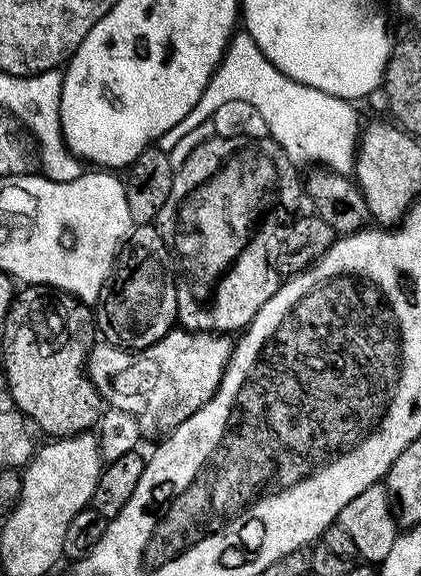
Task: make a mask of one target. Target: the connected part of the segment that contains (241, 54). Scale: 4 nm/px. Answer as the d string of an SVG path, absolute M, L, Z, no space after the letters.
M244 31L234 32L199 103L195 103L195 107L187 111L184 119L179 119L171 131L167 131L155 142L156 148L170 154L187 131L212 118L213 113L229 99L251 103L263 115L269 128L268 136L281 144L283 151L294 163L310 161L313 167L332 169L334 173L349 175L354 172L359 140L357 113L353 110L356 108L335 95L327 95L315 87L307 87L283 75L283 71L279 71L275 63L263 55L263 51L259 51L255 39L251 39L251 35Z

